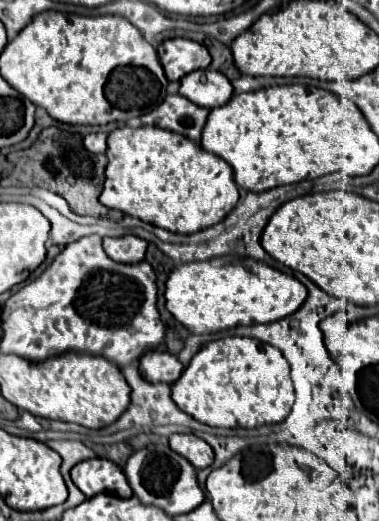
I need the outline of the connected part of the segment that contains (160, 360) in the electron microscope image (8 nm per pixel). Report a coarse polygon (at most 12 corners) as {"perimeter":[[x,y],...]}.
{"perimeter":[[166,350],[140,358],[148,382],[174,384],[182,364]]}

